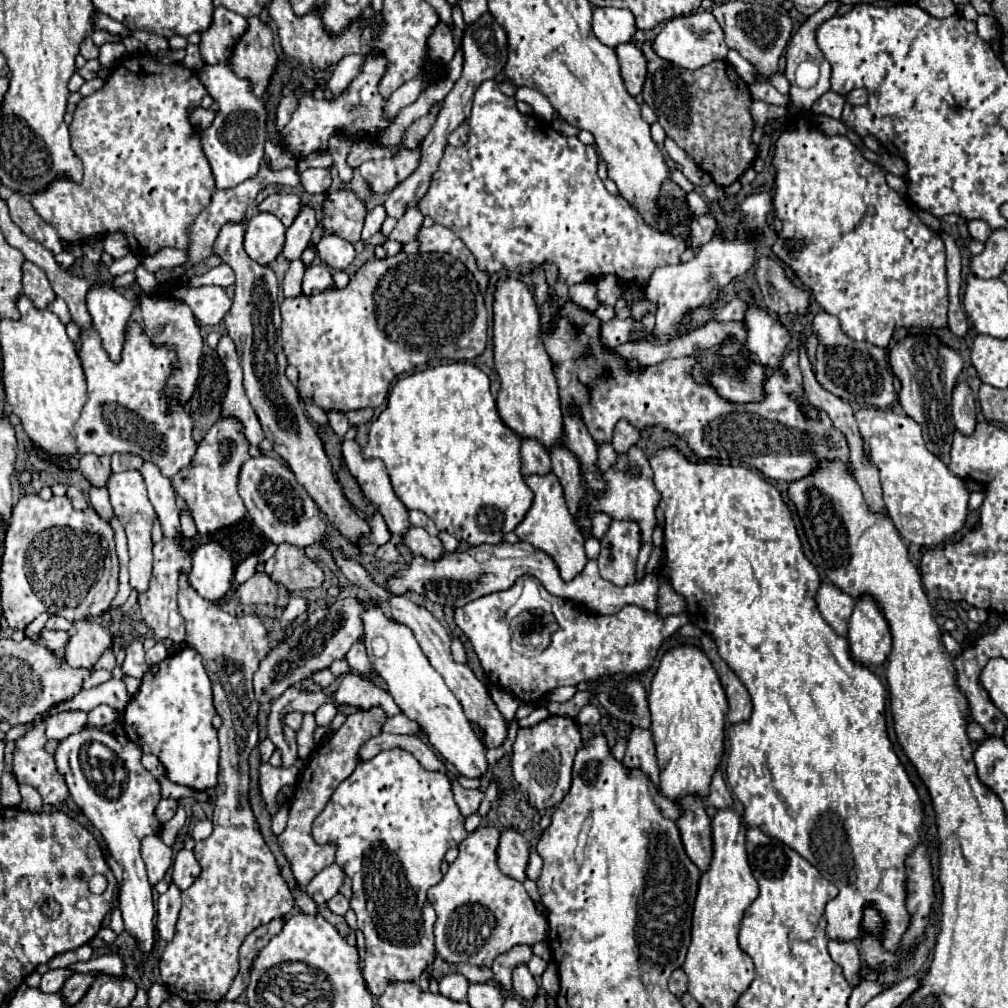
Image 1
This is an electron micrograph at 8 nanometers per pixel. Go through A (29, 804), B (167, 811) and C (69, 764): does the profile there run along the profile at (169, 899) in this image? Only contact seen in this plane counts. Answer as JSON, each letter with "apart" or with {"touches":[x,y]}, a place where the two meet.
{"A":"apart","B":"apart","C":{"touches":[155,920]}}

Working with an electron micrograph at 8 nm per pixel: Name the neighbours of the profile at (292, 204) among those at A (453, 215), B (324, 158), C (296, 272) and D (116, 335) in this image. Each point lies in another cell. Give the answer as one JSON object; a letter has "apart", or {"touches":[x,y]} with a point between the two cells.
{"A":"apart","B":"apart","C":"apart","D":"apart"}

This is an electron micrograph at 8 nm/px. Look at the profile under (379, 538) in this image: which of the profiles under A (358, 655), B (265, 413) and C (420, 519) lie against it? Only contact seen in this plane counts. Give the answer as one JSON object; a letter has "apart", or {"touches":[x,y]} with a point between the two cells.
{"A":"apart","B":{"touches":[363,533]},"C":"apart"}

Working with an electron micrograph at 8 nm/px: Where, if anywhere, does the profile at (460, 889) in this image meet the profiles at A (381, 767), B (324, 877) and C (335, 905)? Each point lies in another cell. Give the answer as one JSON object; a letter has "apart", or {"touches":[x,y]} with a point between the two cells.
{"A":{"touches":[433,935]},"B":"apart","C":"apart"}

